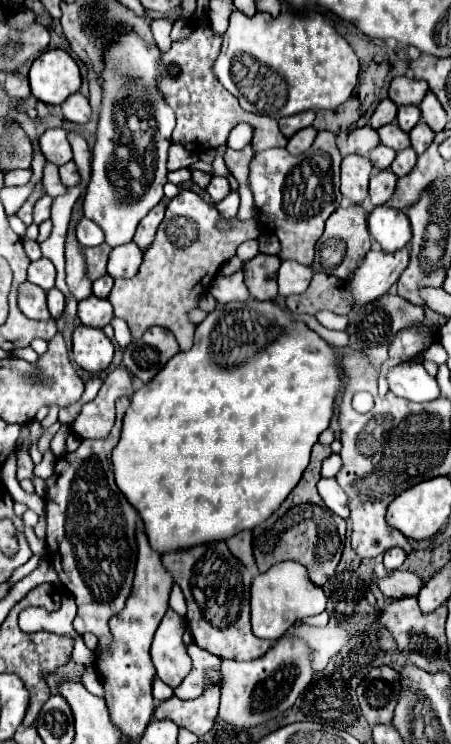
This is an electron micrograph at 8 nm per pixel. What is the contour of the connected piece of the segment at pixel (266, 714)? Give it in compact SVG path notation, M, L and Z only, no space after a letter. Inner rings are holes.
M284 636L262 658L250 662L222 660L220 670L224 674L224 684L220 700L220 718L236 728L252 728L288 710L314 676L308 652L310 648L302 640Z

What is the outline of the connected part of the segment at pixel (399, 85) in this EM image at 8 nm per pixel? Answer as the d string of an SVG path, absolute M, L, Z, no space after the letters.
M398 76L392 80L388 94L396 106L408 106L408 104L418 106L420 100L424 100L426 92L428 84L424 80L410 80L406 76Z

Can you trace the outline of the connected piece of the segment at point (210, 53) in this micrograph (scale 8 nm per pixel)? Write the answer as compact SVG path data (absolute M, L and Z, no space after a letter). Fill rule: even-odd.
M192 24L192 32L188 38L172 42L168 52L160 54L160 92L164 100L176 114L176 128L172 132L172 142L182 144L190 152L210 150L226 144L230 130L240 124L248 122L253 127L253 147L256 152L272 148L272 146L286 146L288 138L278 130L278 122L266 116L258 116L240 108L236 96L232 96L214 76L214 62L220 54L222 34L214 34L210 24Z

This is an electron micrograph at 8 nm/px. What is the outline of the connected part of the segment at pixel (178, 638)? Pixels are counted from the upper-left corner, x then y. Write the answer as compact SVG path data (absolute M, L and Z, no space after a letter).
M168 608L151 645L151 658L158 678L162 678L172 688L176 688L192 668L190 656L186 654L186 644L182 642L184 628L184 620L172 608Z

